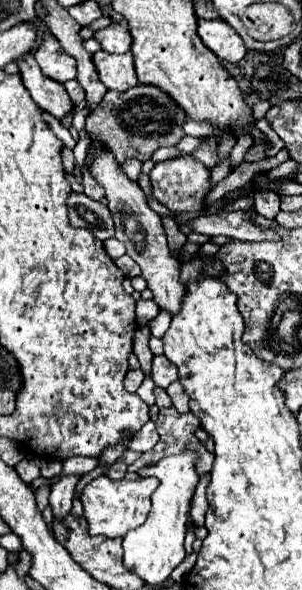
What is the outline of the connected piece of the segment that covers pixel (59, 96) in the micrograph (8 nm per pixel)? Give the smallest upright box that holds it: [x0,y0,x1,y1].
[19,53,75,121]

